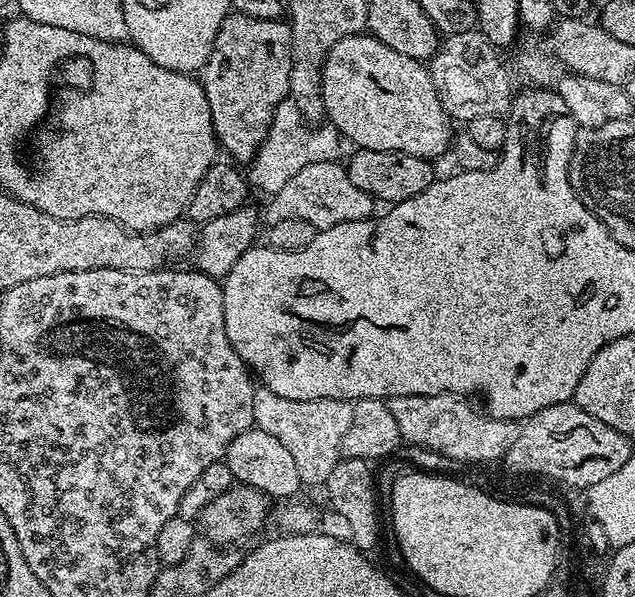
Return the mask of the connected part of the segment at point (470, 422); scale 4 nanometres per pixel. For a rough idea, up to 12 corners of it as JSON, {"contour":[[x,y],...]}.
{"contour":[[451,392],[389,396],[405,445],[499,461],[513,421]]}

